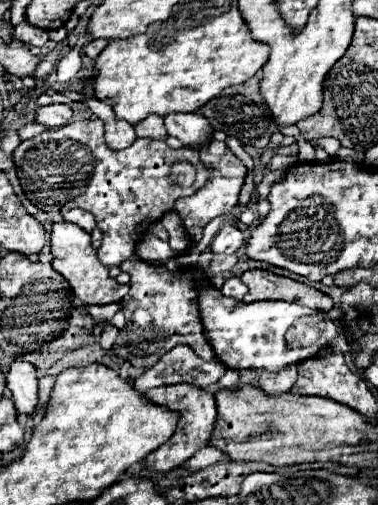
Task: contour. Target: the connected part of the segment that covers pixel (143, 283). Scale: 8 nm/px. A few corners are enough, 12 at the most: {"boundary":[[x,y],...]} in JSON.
{"boundary":[[140,257],[112,353],[152,367],[176,345],[204,361],[196,285]]}

